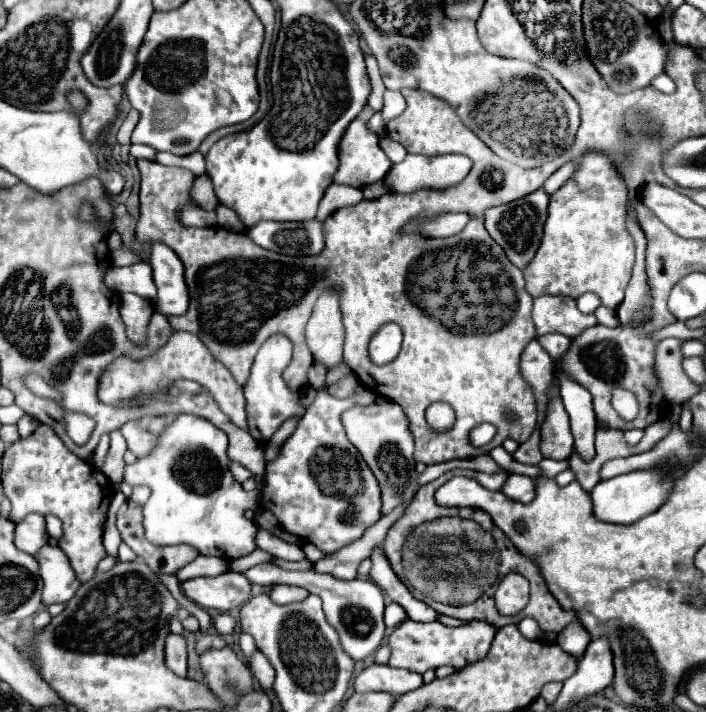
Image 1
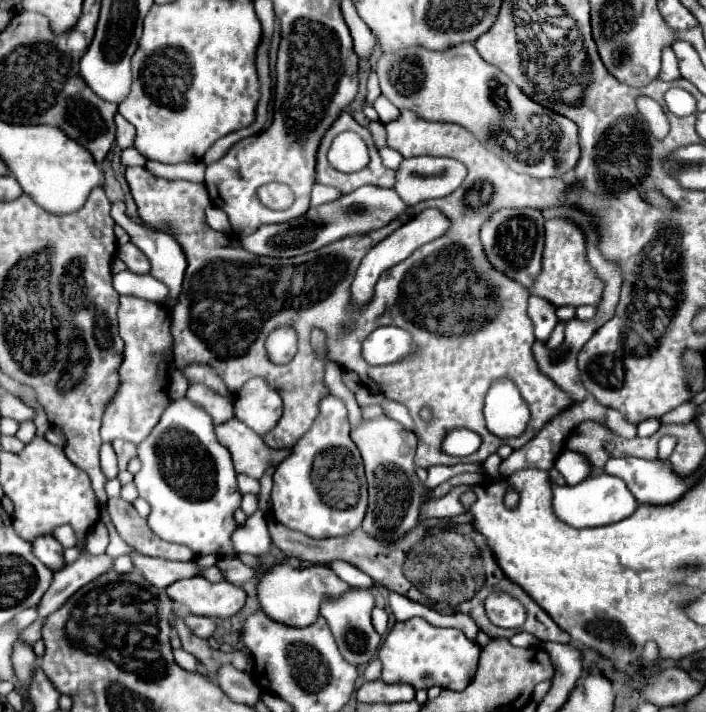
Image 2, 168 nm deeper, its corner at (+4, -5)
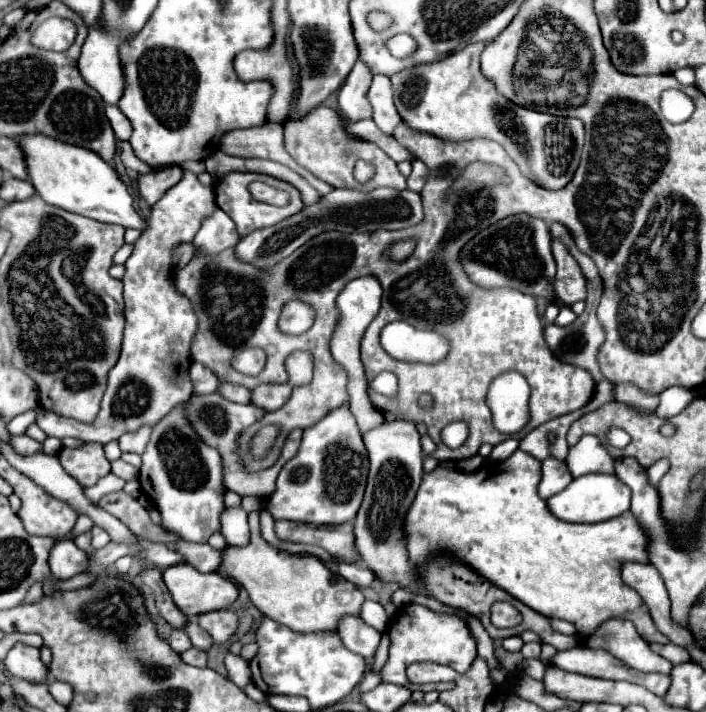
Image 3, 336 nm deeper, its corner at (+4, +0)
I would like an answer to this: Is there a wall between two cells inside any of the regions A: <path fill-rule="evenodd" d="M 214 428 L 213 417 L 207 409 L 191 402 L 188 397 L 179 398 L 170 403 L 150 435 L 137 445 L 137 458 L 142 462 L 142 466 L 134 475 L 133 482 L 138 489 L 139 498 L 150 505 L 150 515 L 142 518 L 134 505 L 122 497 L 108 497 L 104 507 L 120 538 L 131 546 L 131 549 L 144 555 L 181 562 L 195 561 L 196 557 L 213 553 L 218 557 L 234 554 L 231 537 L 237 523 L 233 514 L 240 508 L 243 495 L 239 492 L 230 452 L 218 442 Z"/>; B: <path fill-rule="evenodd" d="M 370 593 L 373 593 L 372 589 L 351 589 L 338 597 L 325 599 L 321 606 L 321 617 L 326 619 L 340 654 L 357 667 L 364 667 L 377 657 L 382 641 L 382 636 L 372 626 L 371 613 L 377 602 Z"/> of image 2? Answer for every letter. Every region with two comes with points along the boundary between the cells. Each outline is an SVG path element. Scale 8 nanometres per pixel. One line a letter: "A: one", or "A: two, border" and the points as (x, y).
A: two, border (147, 518), (147, 525), (157, 535), (167, 541), (186, 545), (197, 556)
B: one

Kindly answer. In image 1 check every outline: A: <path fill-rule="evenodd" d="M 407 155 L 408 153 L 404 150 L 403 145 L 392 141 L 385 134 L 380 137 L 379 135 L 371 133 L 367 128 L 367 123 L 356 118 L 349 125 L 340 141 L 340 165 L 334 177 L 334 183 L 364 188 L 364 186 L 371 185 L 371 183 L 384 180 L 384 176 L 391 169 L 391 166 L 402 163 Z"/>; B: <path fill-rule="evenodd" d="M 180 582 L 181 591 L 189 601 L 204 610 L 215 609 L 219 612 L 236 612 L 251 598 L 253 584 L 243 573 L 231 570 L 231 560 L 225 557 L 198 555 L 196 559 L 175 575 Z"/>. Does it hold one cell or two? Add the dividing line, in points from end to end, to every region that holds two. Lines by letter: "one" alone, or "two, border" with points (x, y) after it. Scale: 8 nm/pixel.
A: two, border (380, 137), (378, 139), (379, 146), (393, 163)
B: two, border (230, 570), (211, 576), (195, 576), (180, 583)

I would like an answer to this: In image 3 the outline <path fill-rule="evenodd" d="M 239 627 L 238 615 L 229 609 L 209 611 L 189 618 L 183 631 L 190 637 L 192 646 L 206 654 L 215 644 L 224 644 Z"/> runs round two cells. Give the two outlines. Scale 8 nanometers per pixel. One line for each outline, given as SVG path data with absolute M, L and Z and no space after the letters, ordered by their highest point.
M229 609L209 611L197 615L197 623L212 637L215 644L224 644L239 627L238 615Z
M189 618L188 623L185 624L183 631L190 637L192 646L200 651L205 651L206 654L210 651L210 647L215 645L210 634L197 623L197 618Z

